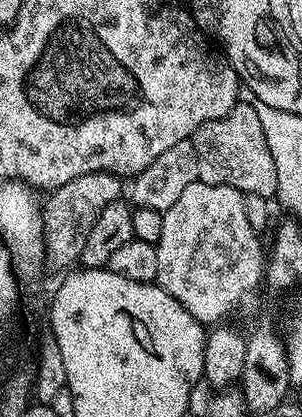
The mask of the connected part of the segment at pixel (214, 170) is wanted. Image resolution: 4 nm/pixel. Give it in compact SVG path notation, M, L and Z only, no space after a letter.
M237 102L222 117L206 121L191 138L194 153L198 153L198 179L210 185L226 185L271 200L276 193L278 173L274 169L274 157L270 157L270 145L266 145L266 132L258 118L255 106Z

